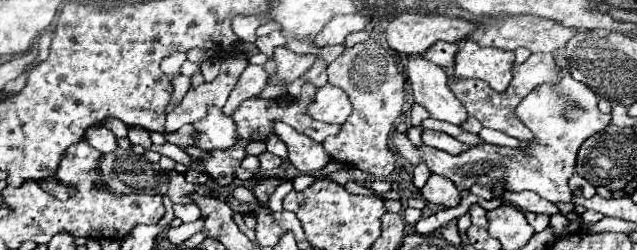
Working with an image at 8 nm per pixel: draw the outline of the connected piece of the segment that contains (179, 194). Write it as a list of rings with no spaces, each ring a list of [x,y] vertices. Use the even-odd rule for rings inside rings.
[[[117,148],[115,152],[103,154],[101,158],[101,180],[111,188],[117,190],[117,194],[165,194],[173,200],[173,204],[187,204],[193,202],[191,194],[201,194],[201,196],[211,196],[217,198],[217,192],[207,186],[207,184],[189,184],[183,174],[175,170],[161,170],[159,164],[153,164],[145,158],[145,154],[137,154],[133,150],[121,150]]]

